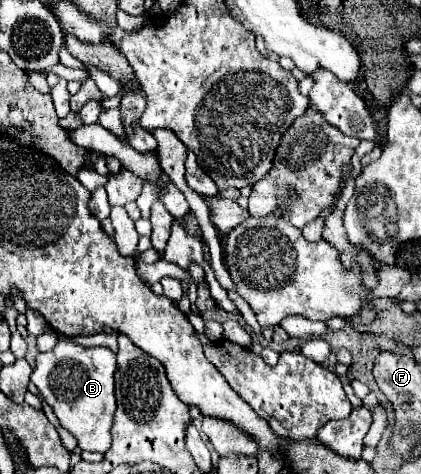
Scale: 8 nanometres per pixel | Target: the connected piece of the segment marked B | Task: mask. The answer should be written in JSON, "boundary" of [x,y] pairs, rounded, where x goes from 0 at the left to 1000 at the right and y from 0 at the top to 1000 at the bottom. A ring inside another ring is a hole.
{"boundary":[[[143,717],[128,738],[86,751],[71,802],[86,810],[105,848],[124,857],[143,899],[185,928],[190,949],[247,958],[261,945],[261,903],[276,865],[271,781],[276,747],[252,730],[200,734],[190,726]]]}

